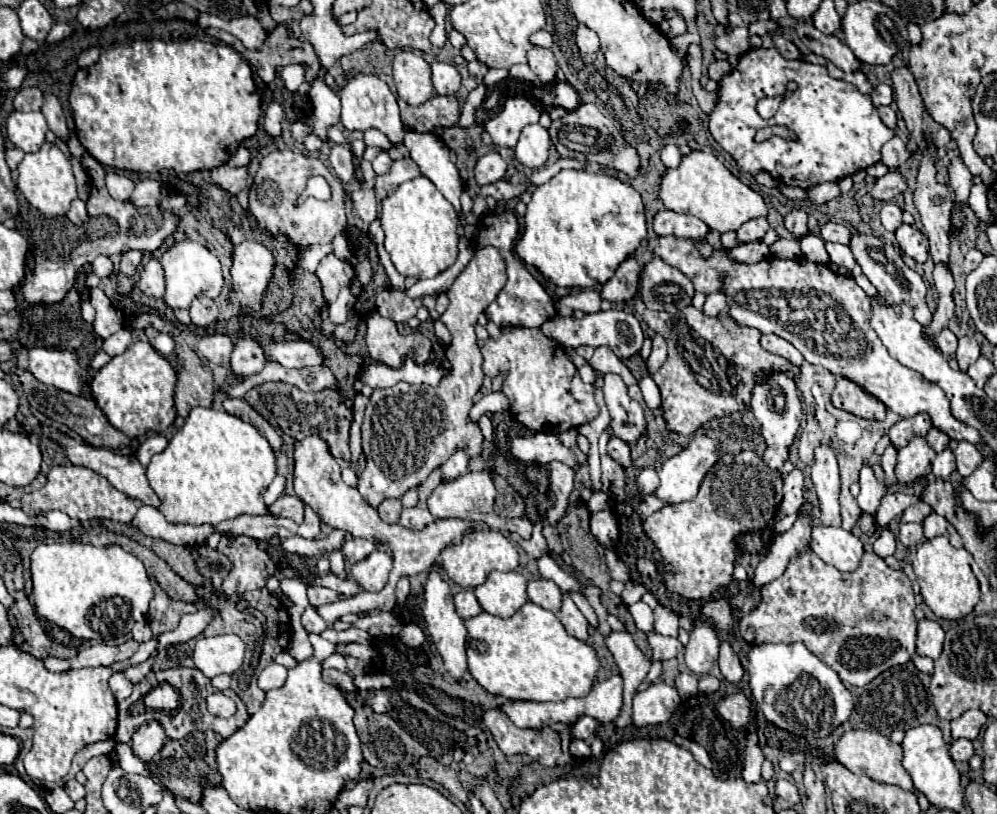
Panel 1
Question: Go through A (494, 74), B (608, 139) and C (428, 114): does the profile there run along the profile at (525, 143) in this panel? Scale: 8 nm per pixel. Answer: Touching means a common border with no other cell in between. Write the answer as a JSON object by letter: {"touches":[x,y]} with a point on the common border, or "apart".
{"A":"apart","B":{"touches":[549,138]},"C":"apart"}

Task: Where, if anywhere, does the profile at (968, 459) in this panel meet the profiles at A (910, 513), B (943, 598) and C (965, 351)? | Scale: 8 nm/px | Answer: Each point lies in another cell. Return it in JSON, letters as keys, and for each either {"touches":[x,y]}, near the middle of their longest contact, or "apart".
{"A":"apart","B":"apart","C":"apart"}

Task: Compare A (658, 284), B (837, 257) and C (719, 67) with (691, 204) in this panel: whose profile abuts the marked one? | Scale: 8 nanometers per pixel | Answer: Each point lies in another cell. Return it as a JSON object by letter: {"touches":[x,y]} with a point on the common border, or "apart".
{"A":"apart","B":"apart","C":"apart"}

